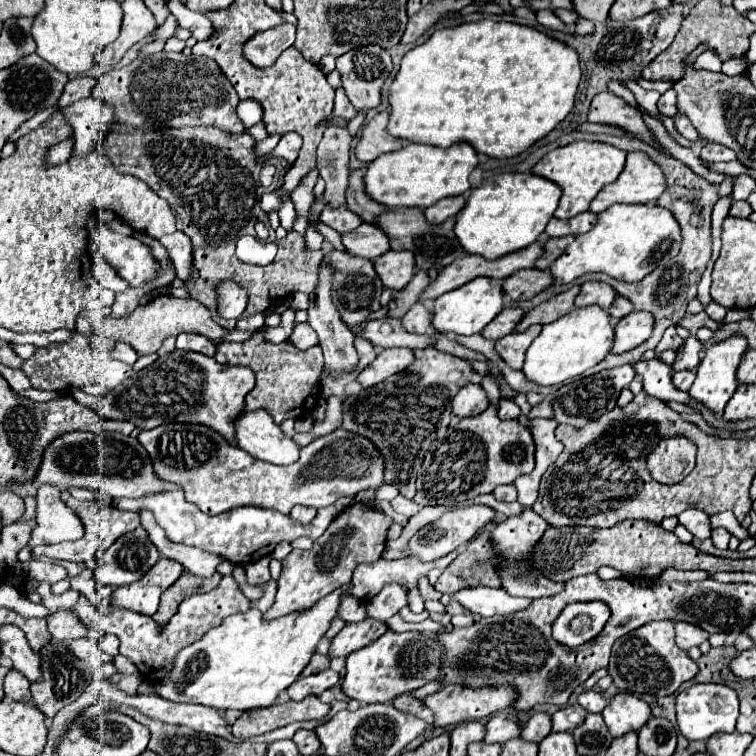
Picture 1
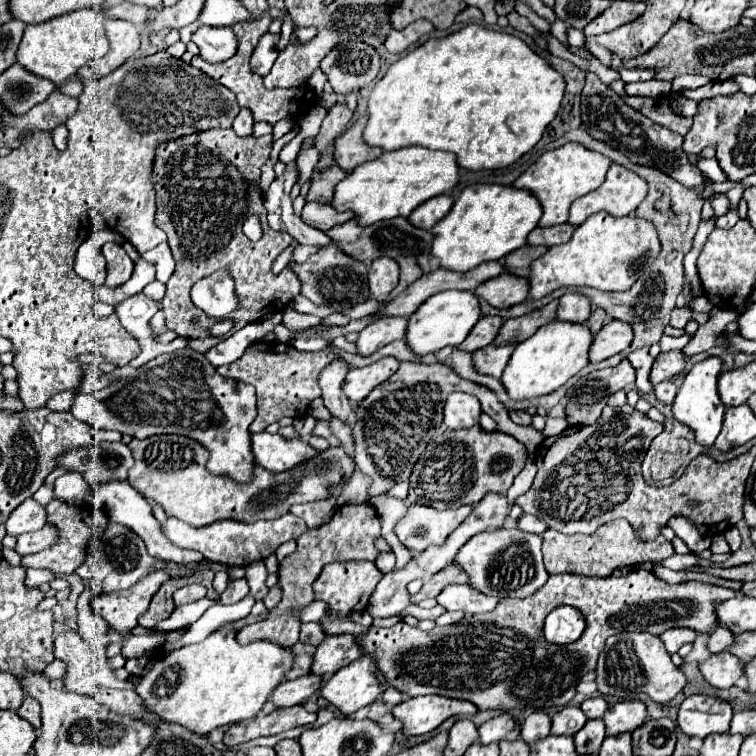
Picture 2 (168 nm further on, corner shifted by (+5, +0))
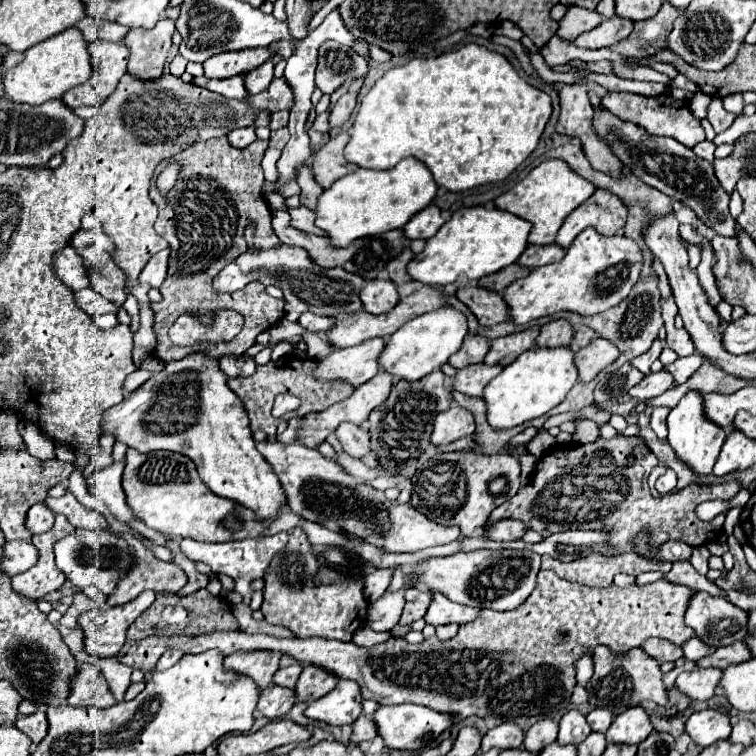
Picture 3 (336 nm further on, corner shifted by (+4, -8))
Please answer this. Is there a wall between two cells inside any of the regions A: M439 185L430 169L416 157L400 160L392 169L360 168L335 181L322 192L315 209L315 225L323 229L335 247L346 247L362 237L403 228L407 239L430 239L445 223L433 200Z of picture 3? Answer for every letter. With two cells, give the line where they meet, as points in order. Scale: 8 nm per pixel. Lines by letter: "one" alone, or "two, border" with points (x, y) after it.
A: two, border (432, 204), (430, 203), (422, 208), (403, 228)

